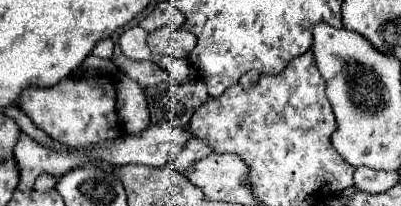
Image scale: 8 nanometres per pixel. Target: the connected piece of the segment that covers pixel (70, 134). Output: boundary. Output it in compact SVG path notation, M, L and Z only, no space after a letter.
M65 77L61 83L47 89L27 89L17 105L31 117L31 121L59 143L75 149L91 149L121 135L115 113L115 87L107 77Z

